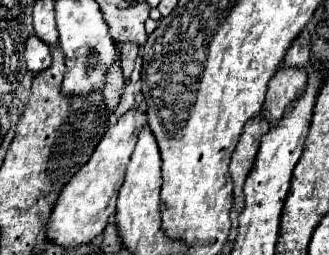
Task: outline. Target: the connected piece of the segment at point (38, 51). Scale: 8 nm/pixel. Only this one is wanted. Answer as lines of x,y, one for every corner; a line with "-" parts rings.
32,35
26,41
24,59
26,59
26,65
28,65
30,71
40,73
46,67
50,67
50,63
52,63
52,59
50,59
50,47
44,41
40,41
36,35

